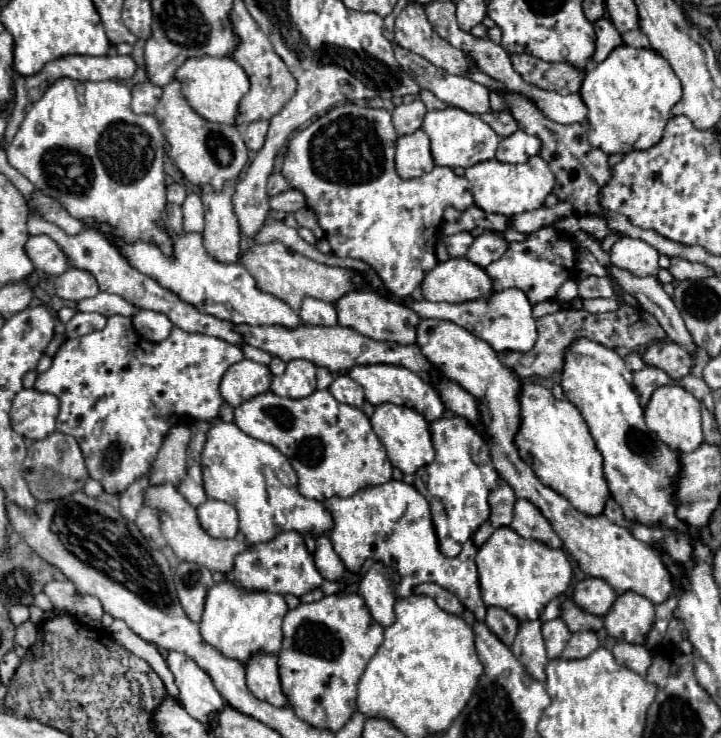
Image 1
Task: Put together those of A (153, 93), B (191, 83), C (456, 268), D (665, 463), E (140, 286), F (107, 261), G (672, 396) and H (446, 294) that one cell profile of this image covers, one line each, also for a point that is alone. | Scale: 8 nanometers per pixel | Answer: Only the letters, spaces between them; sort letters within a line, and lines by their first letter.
A
B
C H
D
E F
G

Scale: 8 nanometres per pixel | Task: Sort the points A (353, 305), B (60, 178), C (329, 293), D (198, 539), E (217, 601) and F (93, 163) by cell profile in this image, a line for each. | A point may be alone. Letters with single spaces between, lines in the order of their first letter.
A
B F
C
D
E

